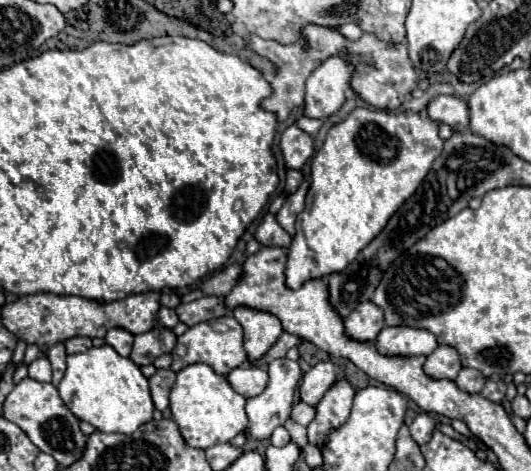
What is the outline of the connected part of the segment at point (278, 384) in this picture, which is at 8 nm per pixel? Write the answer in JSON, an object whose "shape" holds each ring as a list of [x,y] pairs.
{"shape":[[[273,360],[269,366],[267,366],[267,372],[269,372],[269,384],[265,388],[263,394],[255,396],[255,398],[249,398],[247,400],[247,416],[249,416],[249,434],[257,440],[263,440],[263,438],[269,438],[271,432],[277,428],[277,426],[283,426],[283,422],[289,418],[291,414],[291,406],[293,406],[293,398],[295,398],[295,390],[299,386],[299,380],[303,376],[299,364],[295,360]]]}

